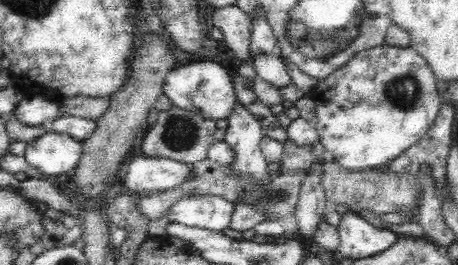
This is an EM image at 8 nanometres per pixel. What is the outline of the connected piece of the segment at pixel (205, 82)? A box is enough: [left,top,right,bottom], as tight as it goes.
[163,60,238,121]

